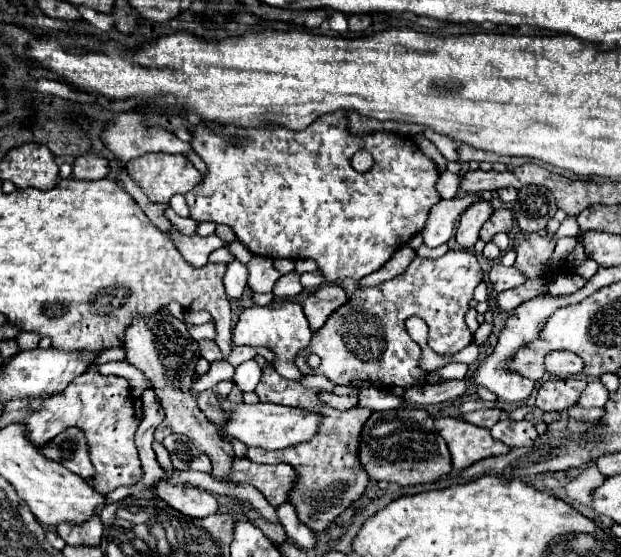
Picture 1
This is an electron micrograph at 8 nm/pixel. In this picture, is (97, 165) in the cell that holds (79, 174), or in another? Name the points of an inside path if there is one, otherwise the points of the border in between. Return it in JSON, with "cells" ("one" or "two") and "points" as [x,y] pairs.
{"cells":"one","points":[[90,174]]}

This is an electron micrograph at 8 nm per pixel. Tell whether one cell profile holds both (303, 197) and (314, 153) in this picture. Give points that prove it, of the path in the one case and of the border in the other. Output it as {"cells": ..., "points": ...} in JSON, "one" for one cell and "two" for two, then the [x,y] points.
{"cells":"one","points":[[310,193]]}

